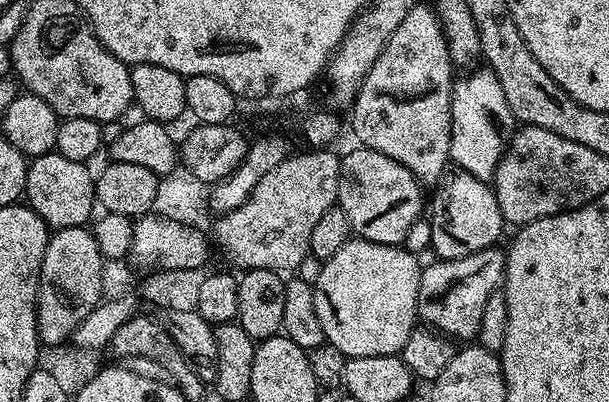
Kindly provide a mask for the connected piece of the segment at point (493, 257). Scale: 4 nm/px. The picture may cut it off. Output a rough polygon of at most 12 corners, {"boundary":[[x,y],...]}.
{"boundary":[[502,248],[419,274],[417,316],[474,326],[507,271]]}

